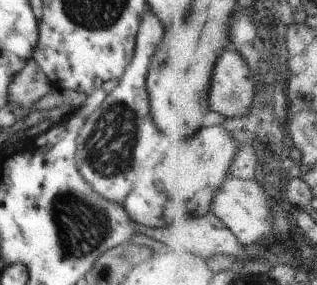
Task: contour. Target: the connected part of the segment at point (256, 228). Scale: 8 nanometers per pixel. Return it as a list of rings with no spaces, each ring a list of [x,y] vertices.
[[[233,174],[223,183],[219,189],[212,206],[214,213],[235,231],[242,244],[256,244],[263,236],[269,234],[269,230],[275,224],[275,216],[269,208],[269,196],[267,190],[261,186],[257,179],[240,179]]]

